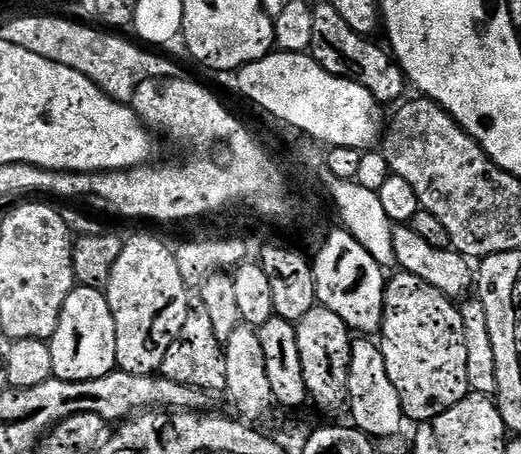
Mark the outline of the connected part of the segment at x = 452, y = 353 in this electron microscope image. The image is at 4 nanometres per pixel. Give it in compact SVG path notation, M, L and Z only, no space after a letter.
M398 272L387 281L380 338L388 380L392 380L409 421L431 422L471 393L462 311L420 276Z

